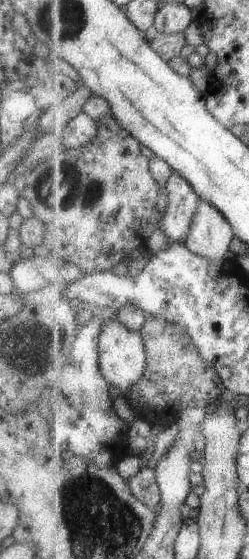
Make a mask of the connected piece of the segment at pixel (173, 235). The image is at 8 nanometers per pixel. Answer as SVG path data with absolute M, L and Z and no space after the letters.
M171 170L165 189L169 196L169 205L160 225L171 240L169 246L165 248L167 250L173 244L186 242L187 233L191 230L193 216L197 212L199 196L187 178L175 170Z

